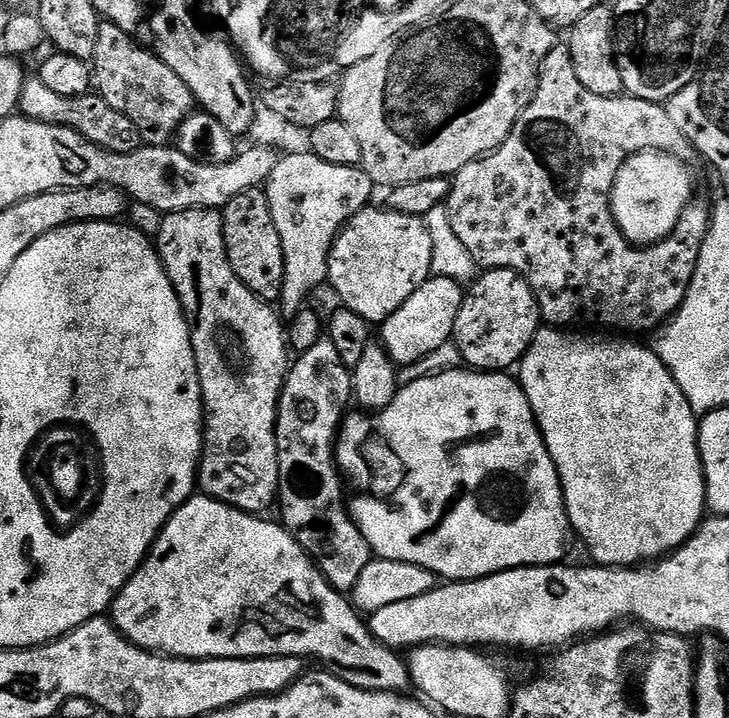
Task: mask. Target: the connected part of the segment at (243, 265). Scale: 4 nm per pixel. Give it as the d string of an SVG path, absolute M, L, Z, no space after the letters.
M263 187L242 190L242 194L230 198L228 205L222 209L222 215L226 254L234 274L258 299L269 302L279 301L284 285L284 251L282 250L282 238L278 238L278 230L274 226L274 214L270 214L267 191Z

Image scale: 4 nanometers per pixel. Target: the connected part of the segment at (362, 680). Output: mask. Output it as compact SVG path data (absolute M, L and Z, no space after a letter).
M194 494L177 512L166 522L166 526L152 543L140 569L126 582L126 586L117 594L110 609L110 619L116 629L125 636L130 643L148 652L158 652L166 656L179 656L182 660L217 660L218 658L234 658L235 660L249 660L259 656L298 656L309 658L313 656L321 660L321 665L331 666L343 673L342 678L350 686L370 690L371 692L399 692L403 693L409 687L408 666L405 657L399 651L387 648L382 641L372 633L371 627L362 621L361 613L352 607L349 597L345 593L337 592L330 587L328 579L316 569L316 563L308 557L304 547L288 533L283 523L264 520L263 515L243 512L232 508L228 504L218 502L214 498L203 494Z

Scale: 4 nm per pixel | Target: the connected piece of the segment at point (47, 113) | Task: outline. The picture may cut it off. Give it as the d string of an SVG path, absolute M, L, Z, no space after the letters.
M28 78L24 82L19 111L32 120L57 124L63 128L74 130L78 134L82 134L82 138L94 142L94 146L98 146L102 150L130 154L142 144L138 126L134 126L134 122L130 122L130 118L126 118L126 114L114 110L114 106L110 106L110 102L106 102L98 94L86 96L54 94L54 90L46 87L46 82L42 82L38 78Z

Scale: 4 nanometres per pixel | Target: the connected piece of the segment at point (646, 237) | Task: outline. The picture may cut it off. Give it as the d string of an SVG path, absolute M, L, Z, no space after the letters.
M635 152L614 178L612 213L616 225L637 246L659 244L678 226L686 206L693 203L696 180L685 161L669 152Z

